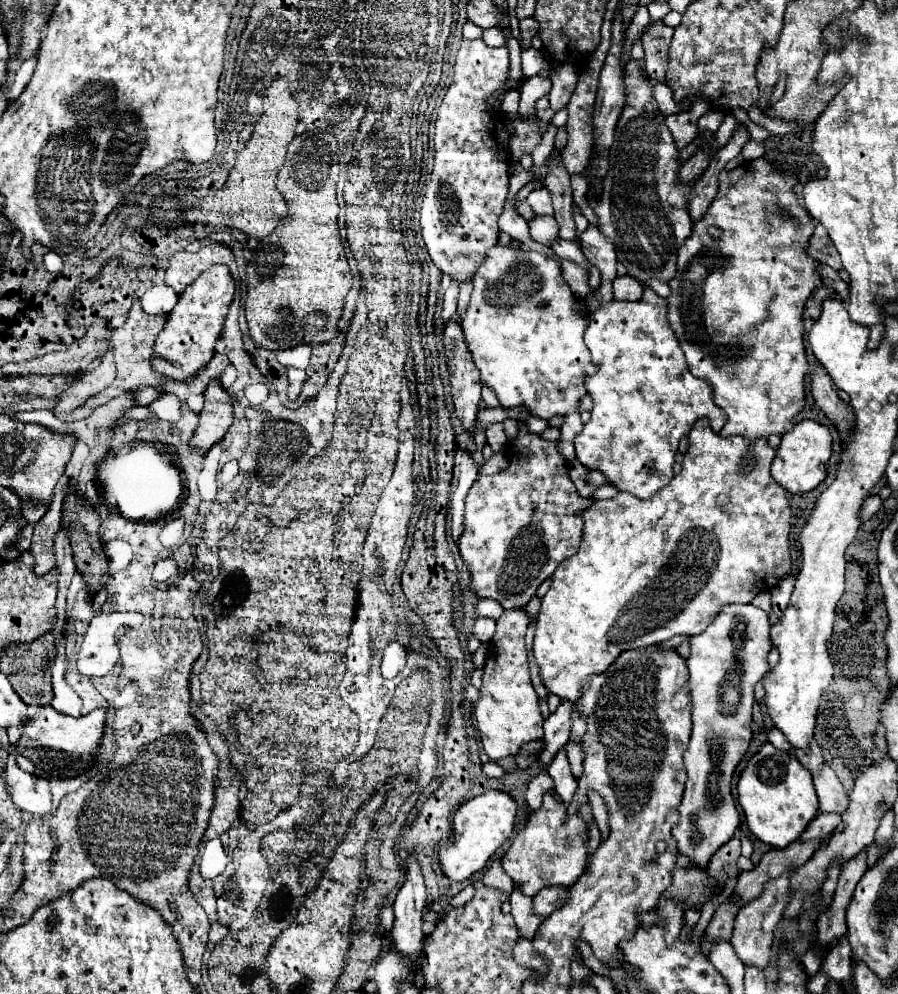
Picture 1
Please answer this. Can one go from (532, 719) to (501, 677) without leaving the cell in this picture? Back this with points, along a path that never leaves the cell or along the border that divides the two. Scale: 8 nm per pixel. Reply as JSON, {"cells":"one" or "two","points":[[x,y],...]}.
{"cells":"one","points":[[521,717]]}

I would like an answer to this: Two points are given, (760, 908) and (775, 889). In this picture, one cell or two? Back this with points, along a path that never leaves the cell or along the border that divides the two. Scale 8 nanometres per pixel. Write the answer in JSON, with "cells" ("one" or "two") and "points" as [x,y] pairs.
{"cells":"one","points":[[767,898]]}

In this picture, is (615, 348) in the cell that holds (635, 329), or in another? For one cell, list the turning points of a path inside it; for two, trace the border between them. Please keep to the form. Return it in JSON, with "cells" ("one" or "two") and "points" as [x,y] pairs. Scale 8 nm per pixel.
{"cells":"one","points":[[623,339]]}

